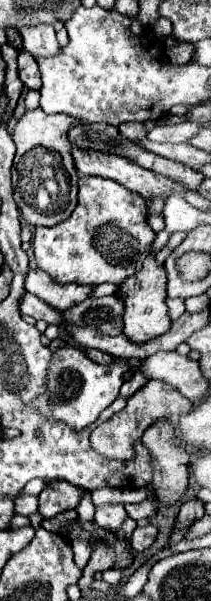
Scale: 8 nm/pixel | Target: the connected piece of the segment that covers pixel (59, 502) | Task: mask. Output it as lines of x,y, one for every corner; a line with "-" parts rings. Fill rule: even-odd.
61,479
47,480
47,486
38,498
40,498
38,512
44,518
54,518
60,512
74,510
80,504
80,500
82,500
80,490

